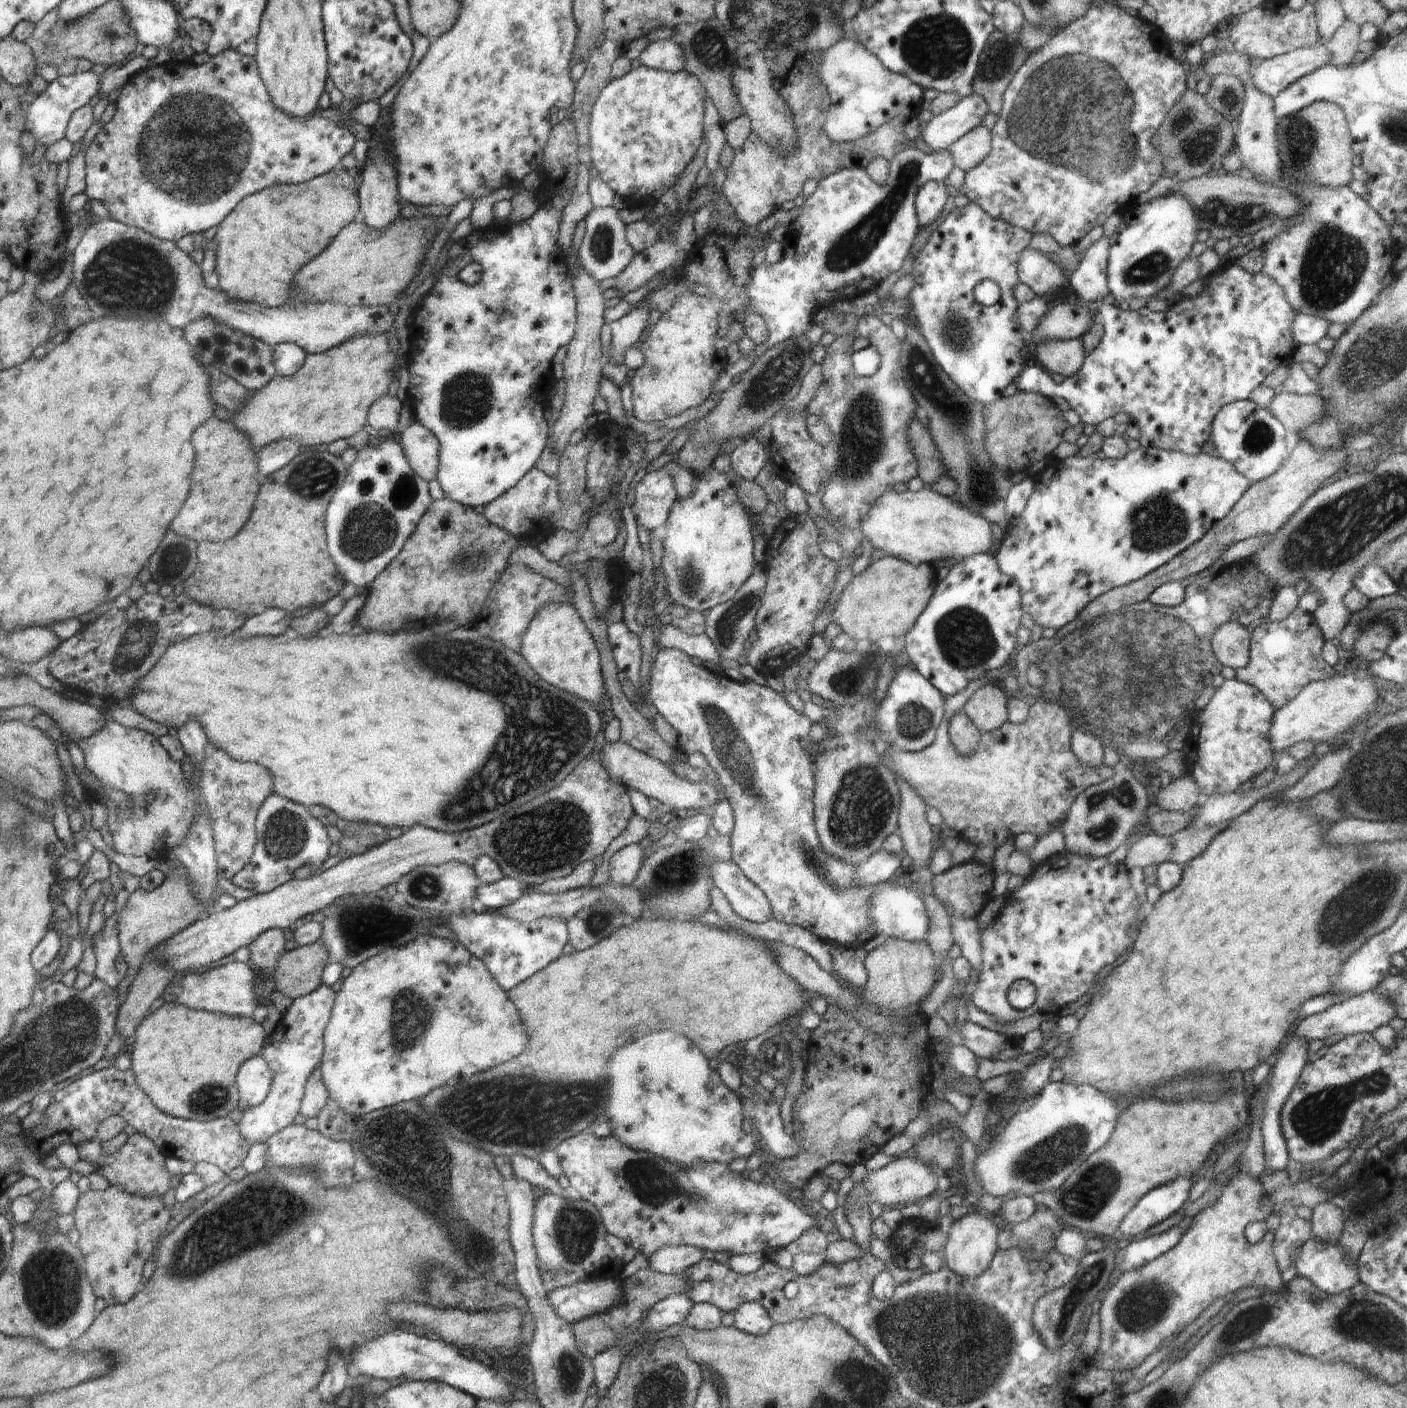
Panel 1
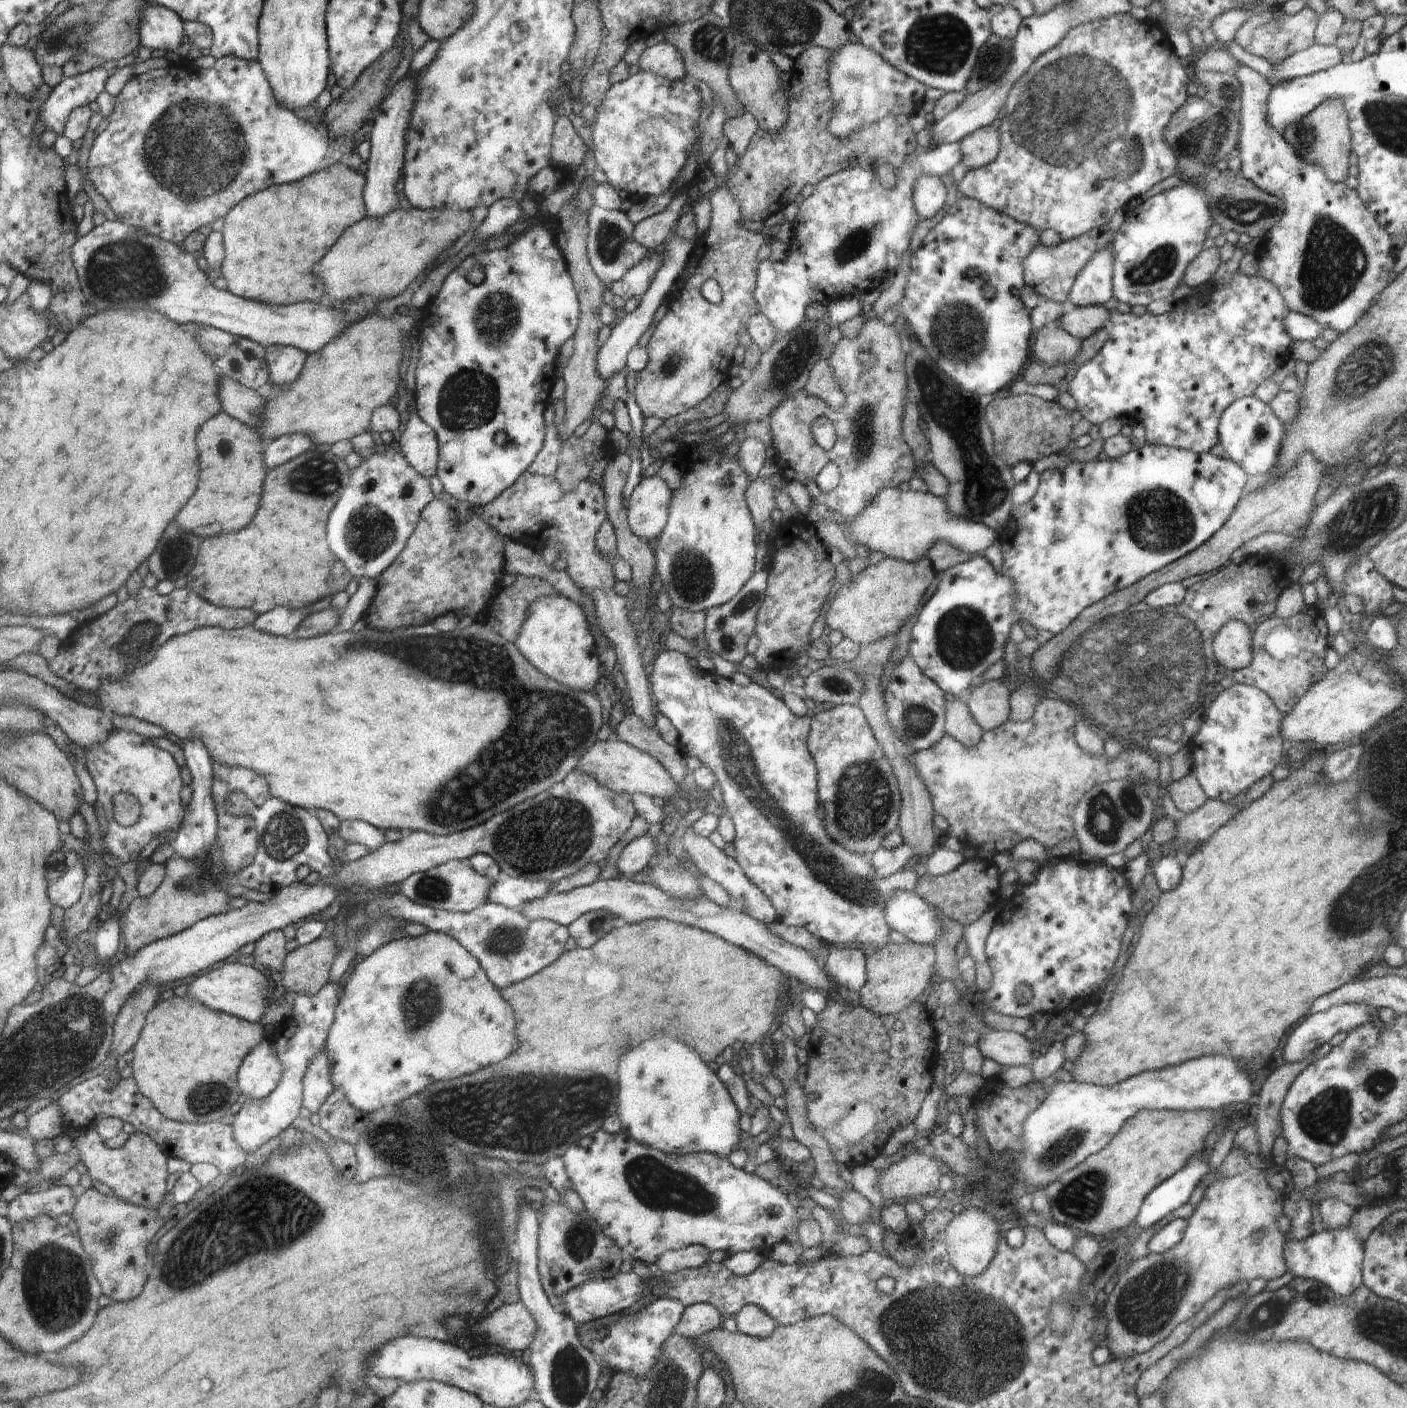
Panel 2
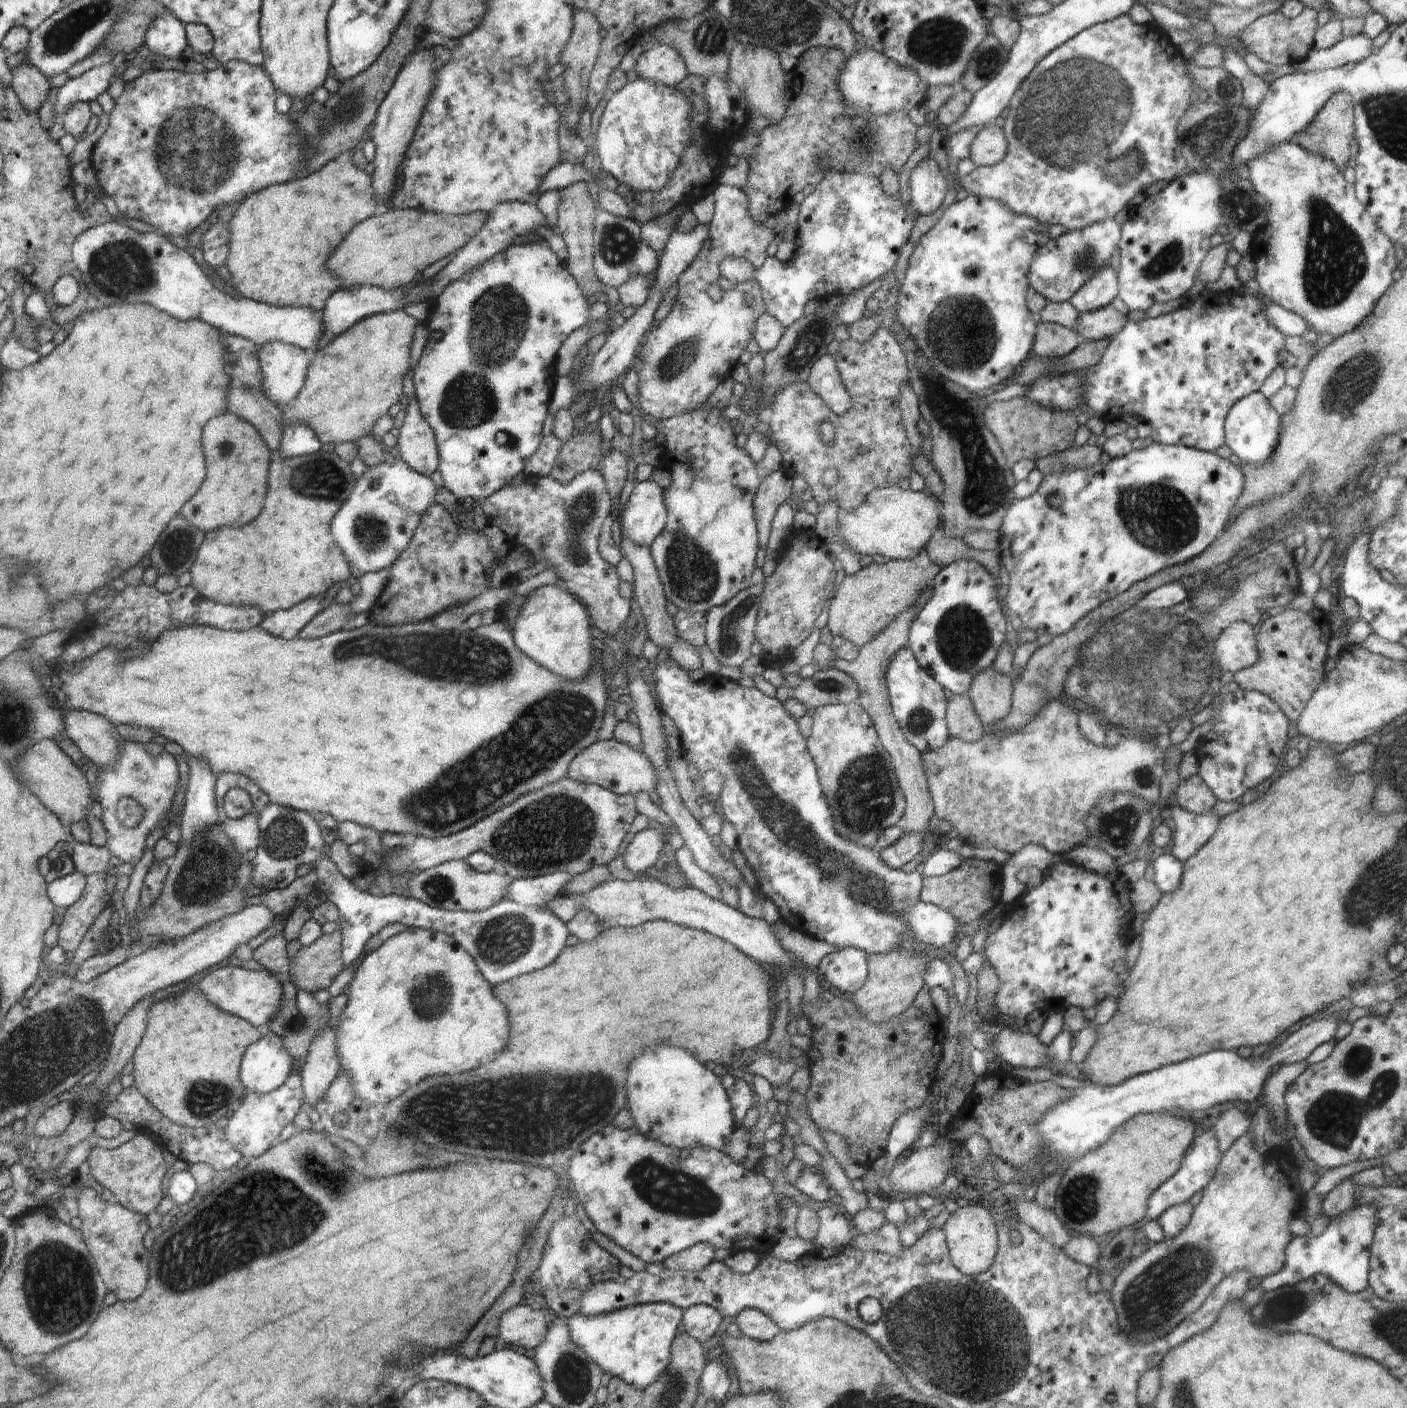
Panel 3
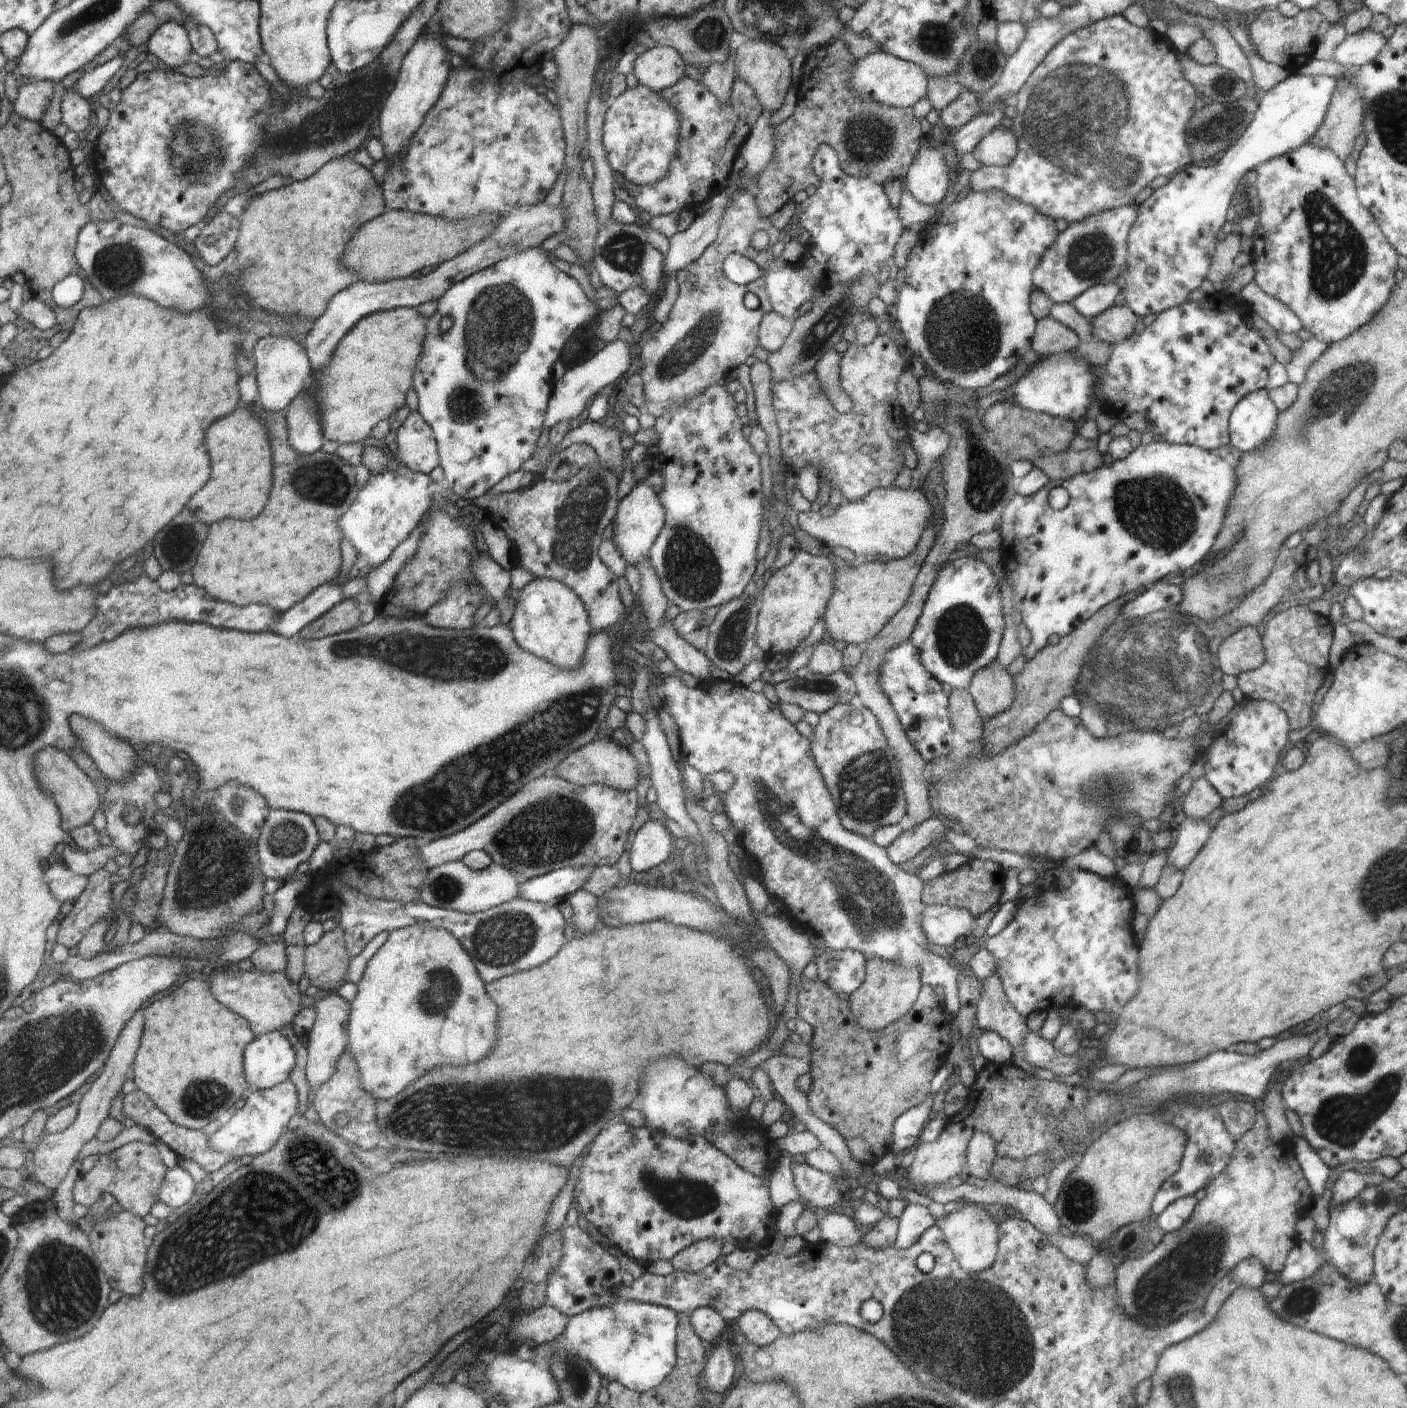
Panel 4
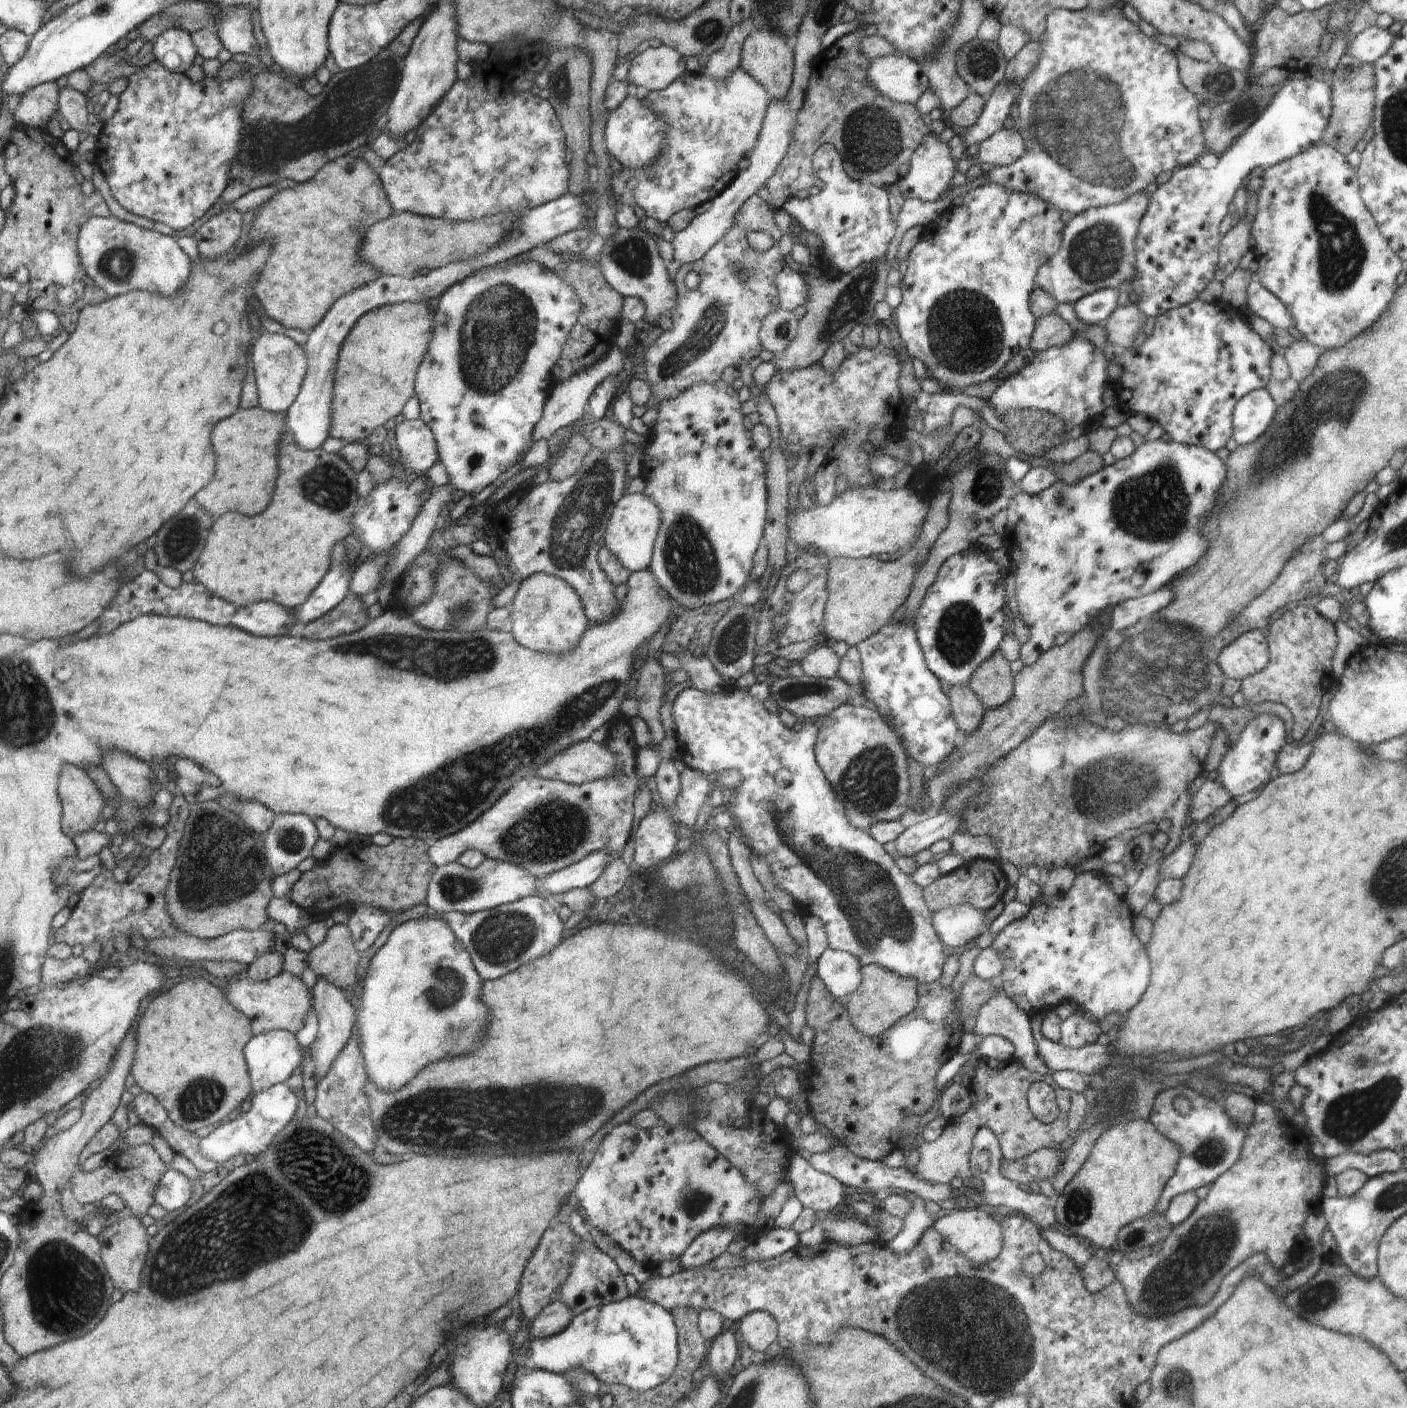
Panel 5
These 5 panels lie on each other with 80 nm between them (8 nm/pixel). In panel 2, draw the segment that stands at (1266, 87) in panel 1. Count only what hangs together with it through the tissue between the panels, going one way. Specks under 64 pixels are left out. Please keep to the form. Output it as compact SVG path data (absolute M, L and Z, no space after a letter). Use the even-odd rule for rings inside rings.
M1314 43L1310 48L1292 53L1278 65L1274 65L1273 74L1268 78L1271 86L1296 77L1325 71L1338 63L1347 61L1344 52L1336 45L1319 45Z

